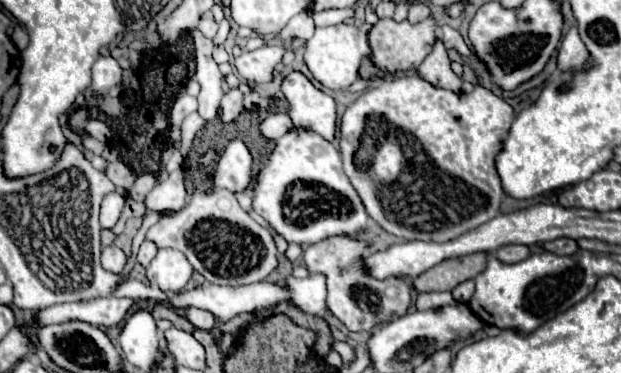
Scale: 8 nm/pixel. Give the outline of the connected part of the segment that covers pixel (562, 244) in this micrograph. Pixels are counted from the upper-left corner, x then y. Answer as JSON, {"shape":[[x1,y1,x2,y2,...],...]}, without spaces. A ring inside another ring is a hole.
{"shape":[[558,238,558,240,546,242,546,244,544,244,544,248,546,248,548,252,560,254,560,256,564,256,564,254,574,254,574,252,578,252,578,244,576,244,576,240,572,240,572,238]]}

